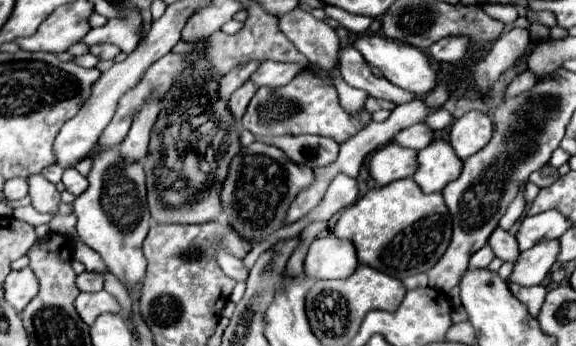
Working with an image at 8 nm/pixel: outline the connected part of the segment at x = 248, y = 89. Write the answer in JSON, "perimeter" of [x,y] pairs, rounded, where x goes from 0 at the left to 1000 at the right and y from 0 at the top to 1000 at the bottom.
{"perimeter":[[[429,231],[418,254],[411,254],[411,260],[401,272],[398,306],[401,306],[401,324],[405,324],[405,335],[408,335],[411,347],[422,335],[422,324],[425,324],[425,312],[429,312],[429,301],[432,301],[432,289],[436,289],[436,277],[439,277],[443,260],[446,260],[446,249],[439,249],[436,231]]]}

